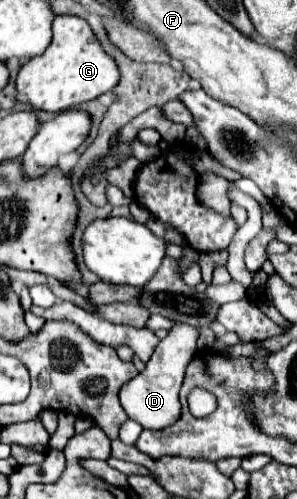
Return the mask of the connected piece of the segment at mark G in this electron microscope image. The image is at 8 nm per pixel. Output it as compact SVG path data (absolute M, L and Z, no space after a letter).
M56 16L52 42L42 56L28 60L16 76L16 92L22 92L32 108L60 114L110 92L120 80L114 58L110 58L94 38L86 20L76 16Z

